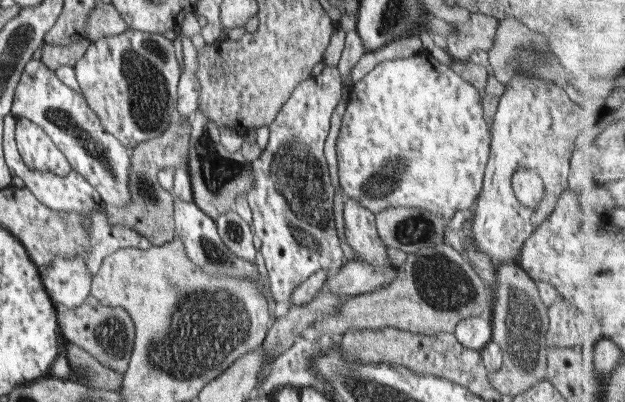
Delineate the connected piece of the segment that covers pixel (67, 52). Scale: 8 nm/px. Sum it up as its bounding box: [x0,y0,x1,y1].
[40,37,90,71]

